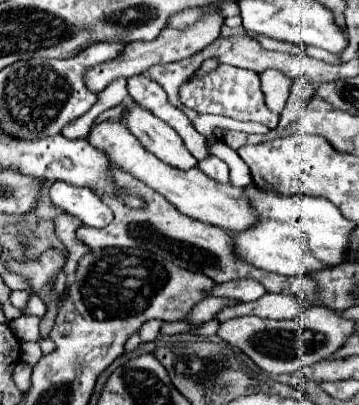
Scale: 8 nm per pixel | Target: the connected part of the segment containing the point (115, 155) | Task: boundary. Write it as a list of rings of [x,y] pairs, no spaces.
[[[125,123],[93,125],[89,139],[91,139],[91,143],[95,143],[95,147],[103,149],[117,167],[131,173],[135,179],[143,181],[151,189],[159,191],[163,197],[167,197],[167,201],[175,203],[175,207],[179,207],[179,211],[183,211],[185,215],[195,217],[203,223],[221,227],[225,231],[233,231],[233,233],[247,231],[249,227],[255,225],[257,211],[251,207],[251,201],[245,195],[245,187],[235,187],[231,183],[225,183],[225,185],[215,183],[213,179],[203,175],[197,167],[189,169],[189,171],[179,171],[179,169],[167,167],[163,161],[155,159],[149,151],[143,151],[141,143],[127,131]]]

